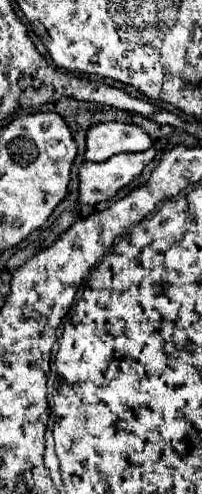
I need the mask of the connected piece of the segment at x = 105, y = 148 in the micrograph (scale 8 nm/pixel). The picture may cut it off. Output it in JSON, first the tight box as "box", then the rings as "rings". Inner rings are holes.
{"box":[85,122,153,162],"rings":[[[123,122],[97,124],[87,132],[87,152],[85,160],[103,162],[119,152],[143,152],[153,146],[149,134],[135,126]]]}

